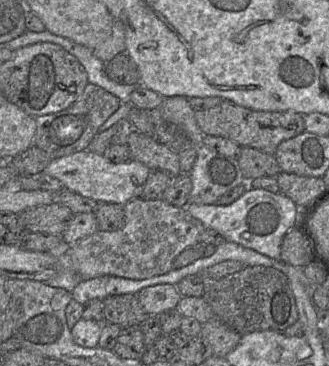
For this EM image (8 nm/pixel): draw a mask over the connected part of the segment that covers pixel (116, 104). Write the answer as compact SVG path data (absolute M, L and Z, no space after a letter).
M88 83L81 96L68 108L40 117L34 117L36 132L34 145L47 152L52 159L88 150L100 126L118 110L122 101L114 94Z

